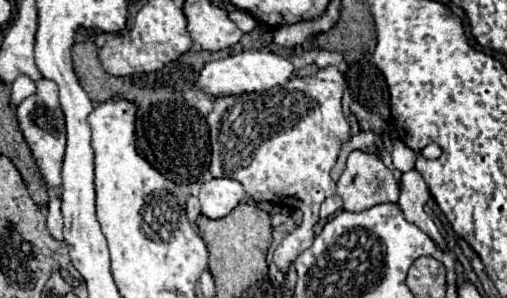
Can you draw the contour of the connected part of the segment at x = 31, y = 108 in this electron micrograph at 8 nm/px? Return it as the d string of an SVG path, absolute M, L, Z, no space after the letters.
M48 79L36 81L36 93L20 103L20 107L16 109L16 117L18 117L20 131L24 133L24 141L28 143L32 157L34 157L36 165L40 167L40 175L46 181L46 187L56 197L60 197L60 187L62 187L60 171L62 171L62 161L64 161L66 131L64 131L64 113L62 113L60 103L58 103L56 83L48 81Z

